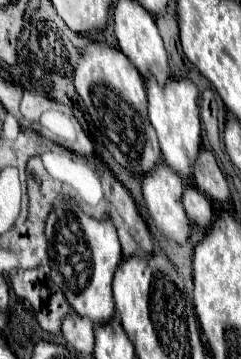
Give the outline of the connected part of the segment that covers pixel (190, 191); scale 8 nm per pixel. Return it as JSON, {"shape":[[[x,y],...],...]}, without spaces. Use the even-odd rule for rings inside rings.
{"shape":[[[185,188],[183,204],[185,204],[187,216],[191,218],[191,222],[195,226],[209,228],[209,224],[213,220],[213,206],[203,192],[199,192],[197,188]]]}

